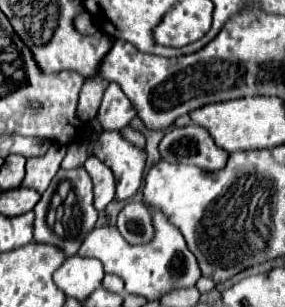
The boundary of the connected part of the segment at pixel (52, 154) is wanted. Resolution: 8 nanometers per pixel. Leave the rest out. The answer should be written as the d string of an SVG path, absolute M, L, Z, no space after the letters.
M53 144L45 158L29 158L27 160L27 174L25 174L25 182L21 182L23 188L33 188L39 194L45 192L45 182L49 182L49 178L55 176L55 172L61 166L61 146Z

